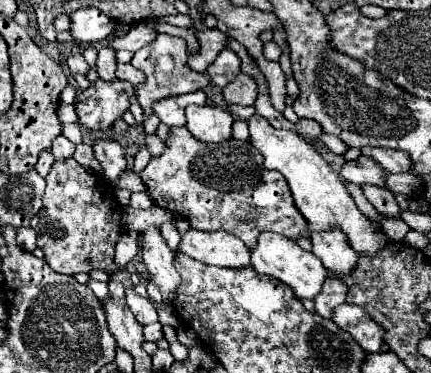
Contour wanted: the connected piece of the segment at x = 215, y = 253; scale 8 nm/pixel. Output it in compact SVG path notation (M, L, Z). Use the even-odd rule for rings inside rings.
M187 229L177 245L177 251L189 255L205 265L215 267L245 267L249 265L251 251L241 239L225 231L199 231Z

